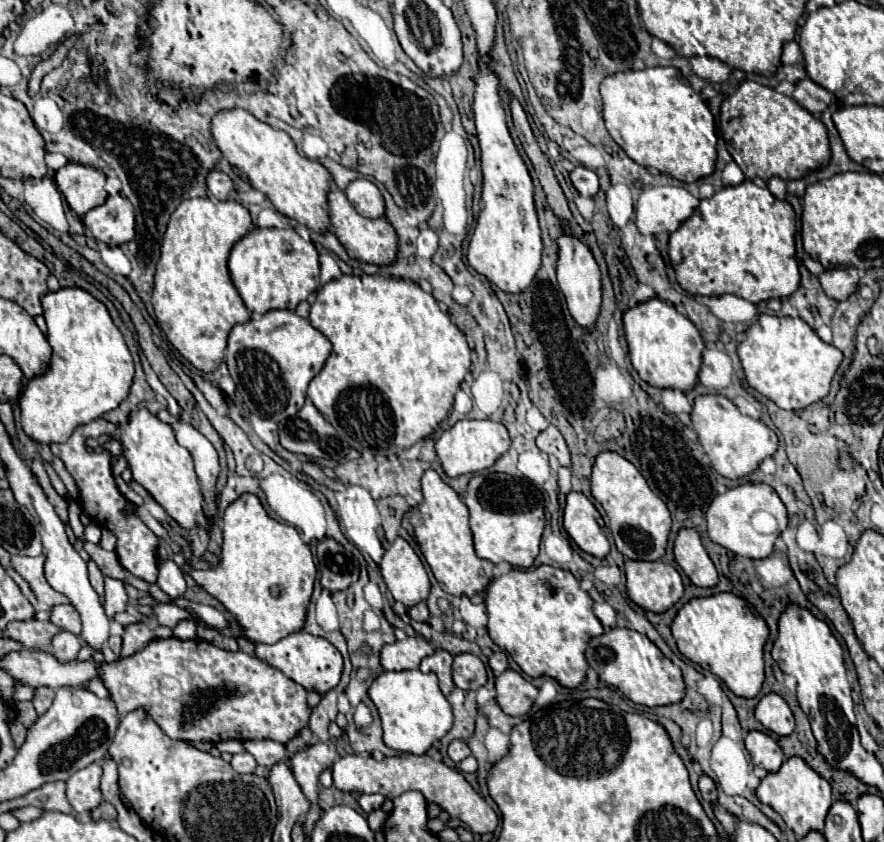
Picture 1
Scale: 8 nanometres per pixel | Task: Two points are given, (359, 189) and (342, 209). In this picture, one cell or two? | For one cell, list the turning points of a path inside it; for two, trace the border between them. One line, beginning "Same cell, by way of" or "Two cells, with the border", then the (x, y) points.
Two cells, with the border (345, 191), (346, 198), (348, 198), (358, 214), (373, 219), (385, 217)

